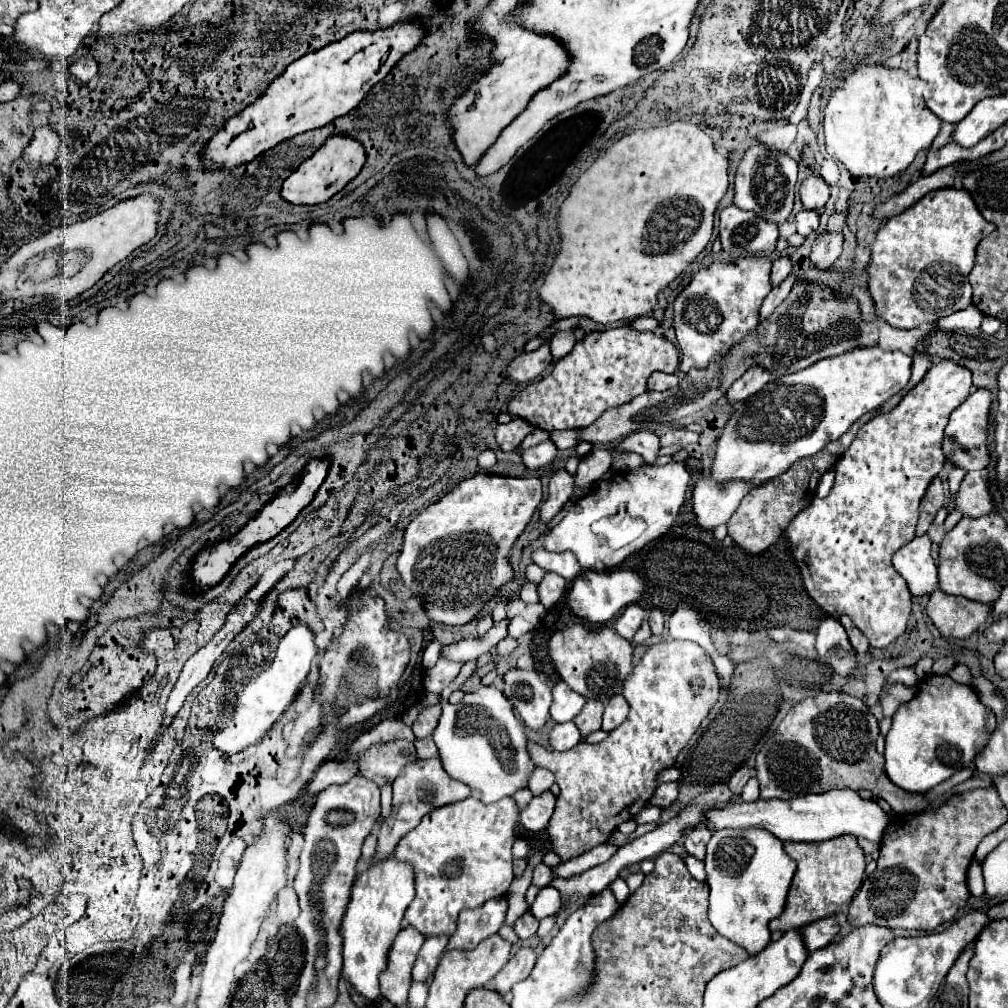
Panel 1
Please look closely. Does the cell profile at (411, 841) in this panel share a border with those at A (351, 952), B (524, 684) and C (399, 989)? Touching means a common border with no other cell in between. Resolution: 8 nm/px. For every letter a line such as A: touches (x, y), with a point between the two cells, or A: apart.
A: touches (413, 884)
B: apart
C: touches (415, 929)

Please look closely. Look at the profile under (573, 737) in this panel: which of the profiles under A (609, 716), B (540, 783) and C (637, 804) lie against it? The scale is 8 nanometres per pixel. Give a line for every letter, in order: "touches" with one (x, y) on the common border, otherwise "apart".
A: apart
B: apart
C: touches (568, 749)

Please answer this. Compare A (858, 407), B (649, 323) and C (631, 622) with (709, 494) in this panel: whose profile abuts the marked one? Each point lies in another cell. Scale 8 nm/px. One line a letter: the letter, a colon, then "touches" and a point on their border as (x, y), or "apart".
A: touches (730, 479)
B: apart
C: apart

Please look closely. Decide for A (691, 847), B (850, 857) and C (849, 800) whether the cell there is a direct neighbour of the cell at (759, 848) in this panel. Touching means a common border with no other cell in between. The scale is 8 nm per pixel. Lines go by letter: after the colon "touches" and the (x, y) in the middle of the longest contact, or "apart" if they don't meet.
A: touches (706, 844)
B: touches (789, 886)
C: touches (751, 826)

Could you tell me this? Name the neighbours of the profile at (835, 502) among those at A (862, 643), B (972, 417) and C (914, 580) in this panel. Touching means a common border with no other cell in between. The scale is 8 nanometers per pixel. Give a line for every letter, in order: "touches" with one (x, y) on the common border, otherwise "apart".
A: touches (858, 628)
B: touches (947, 424)
C: touches (898, 572)

